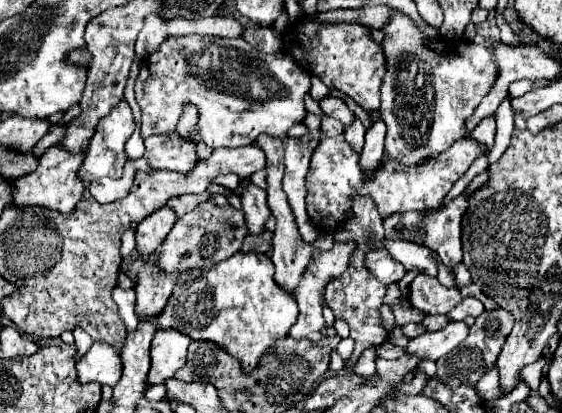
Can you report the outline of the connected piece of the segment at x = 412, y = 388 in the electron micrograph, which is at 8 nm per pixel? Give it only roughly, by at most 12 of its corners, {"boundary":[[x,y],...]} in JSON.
{"boundary":[[417,373],[407,384],[400,384],[399,393],[417,395],[422,393],[428,376]]}

